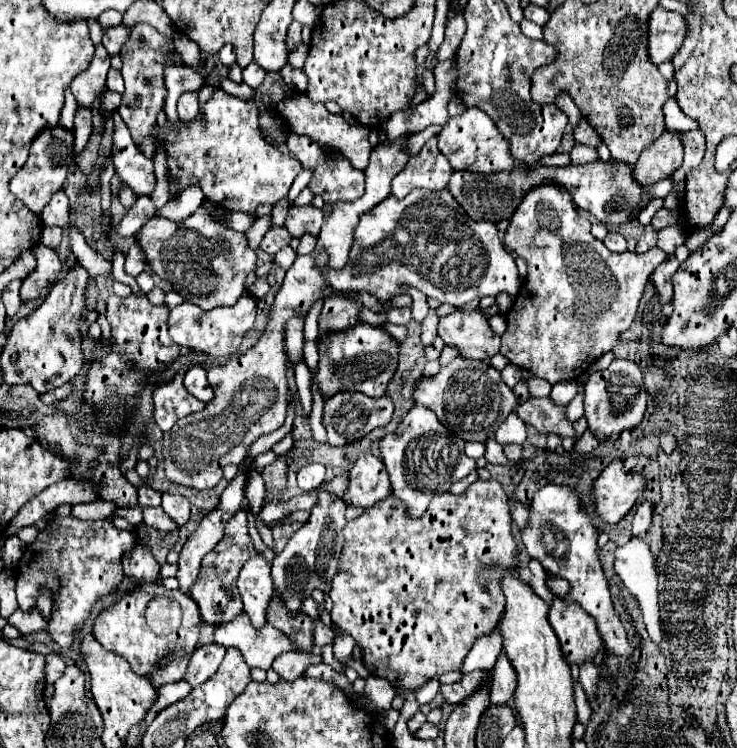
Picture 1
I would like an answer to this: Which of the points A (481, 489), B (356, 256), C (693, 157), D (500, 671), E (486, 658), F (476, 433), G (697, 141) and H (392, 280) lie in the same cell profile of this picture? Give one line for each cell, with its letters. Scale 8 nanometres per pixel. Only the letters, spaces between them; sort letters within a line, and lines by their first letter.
A
B H
C G
D
E
F

